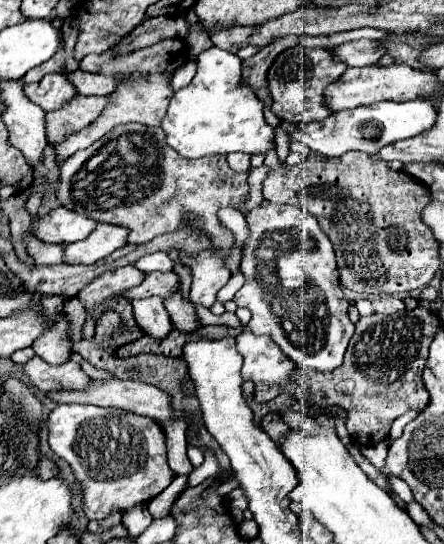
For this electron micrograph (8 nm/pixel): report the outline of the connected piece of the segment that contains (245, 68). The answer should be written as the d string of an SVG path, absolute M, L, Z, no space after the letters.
M286 35L282 39L274 39L272 43L264 45L254 57L242 61L242 79L248 87L252 87L252 91L258 95L258 99L264 102L265 120L273 128L276 128L281 120L271 111L272 101L270 101L270 93L266 89L266 71L278 53L282 53L290 45L296 45L298 41L300 41L298 35Z

